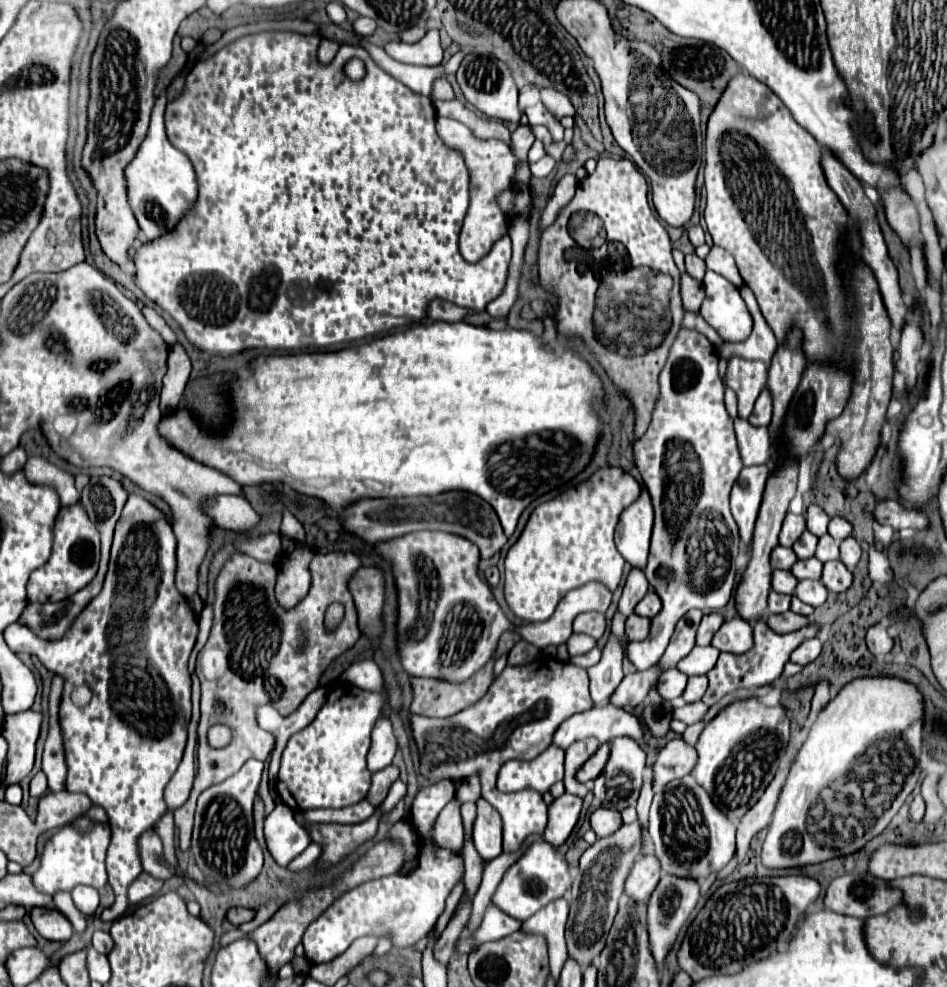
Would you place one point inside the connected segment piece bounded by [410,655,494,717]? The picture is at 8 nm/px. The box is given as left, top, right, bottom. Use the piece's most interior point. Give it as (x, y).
(432, 698)

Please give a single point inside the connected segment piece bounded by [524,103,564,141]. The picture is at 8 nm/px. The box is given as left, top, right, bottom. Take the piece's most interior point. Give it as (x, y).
(537, 114)

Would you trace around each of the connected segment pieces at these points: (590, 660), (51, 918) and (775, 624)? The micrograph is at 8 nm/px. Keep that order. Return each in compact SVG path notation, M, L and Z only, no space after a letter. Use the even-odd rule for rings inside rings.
M594 647L592 651L584 653L584 655L576 655L576 657L570 657L570 663L578 665L578 667L592 667L600 661L600 649Z
M54 907L30 909L30 919L36 931L50 941L68 941L74 933L70 921Z
M786 611L782 615L768 615L766 619L766 625L776 631L776 633L790 633L790 631L796 631L796 629L802 629L804 625L808 625L808 617L802 617L802 615L796 615L792 611Z

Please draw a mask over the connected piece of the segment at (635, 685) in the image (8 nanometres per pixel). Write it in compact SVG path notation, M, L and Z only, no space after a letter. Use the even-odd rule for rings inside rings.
M658 665L654 669L646 669L646 671L636 671L630 673L622 679L622 683L618 685L618 689L612 693L610 703L616 707L636 707L638 703L642 703L646 699L646 693L650 691L650 685L654 685L654 681L658 681Z

